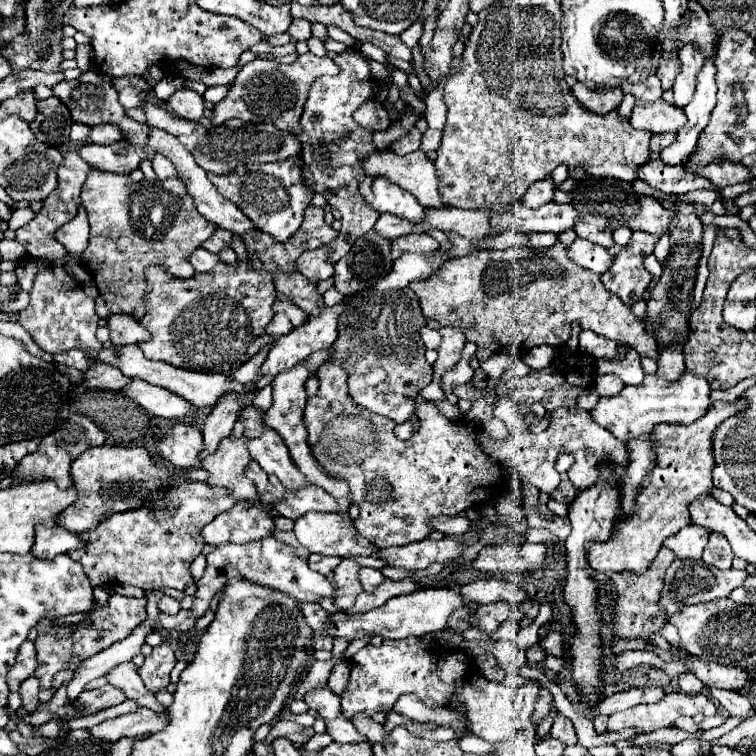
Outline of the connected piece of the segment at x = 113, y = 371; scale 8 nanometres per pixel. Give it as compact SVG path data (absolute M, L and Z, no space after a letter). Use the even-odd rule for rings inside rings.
M92 363L82 375L82 385L88 389L122 389L128 377L122 375L118 367L108 367L106 363Z

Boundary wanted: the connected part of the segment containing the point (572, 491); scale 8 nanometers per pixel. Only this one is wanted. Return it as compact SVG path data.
M566 479L556 487L556 491L552 493L552 499L558 503L564 503L564 505L570 505L578 493L580 493L580 489L576 489L570 479Z

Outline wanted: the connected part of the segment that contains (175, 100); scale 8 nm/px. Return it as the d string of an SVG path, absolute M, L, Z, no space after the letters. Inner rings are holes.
M178 89L168 99L170 109L188 121L198 121L204 115L204 99L196 91Z

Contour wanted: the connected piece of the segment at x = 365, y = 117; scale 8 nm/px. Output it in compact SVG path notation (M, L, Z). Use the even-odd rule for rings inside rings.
M370 99L354 114L356 123L360 123L368 131L384 131L390 127L390 115L376 99Z

